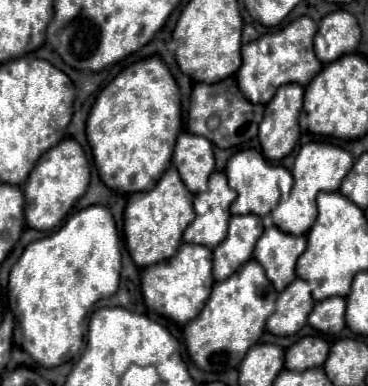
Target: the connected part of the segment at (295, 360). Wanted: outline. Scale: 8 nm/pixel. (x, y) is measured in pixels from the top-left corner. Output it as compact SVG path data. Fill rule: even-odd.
M305 336L295 342L285 354L287 370L307 370L315 366L323 366L329 354L329 344L319 336Z

